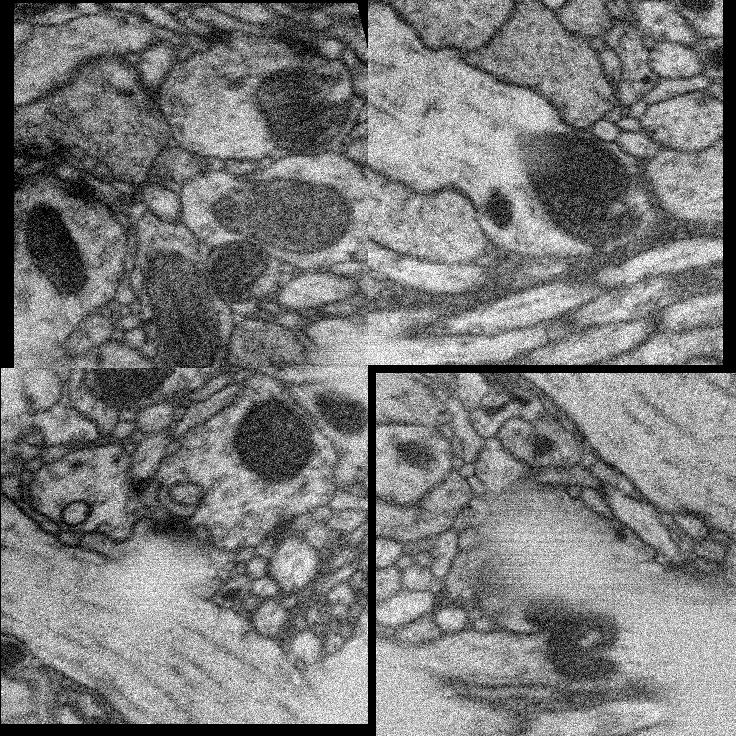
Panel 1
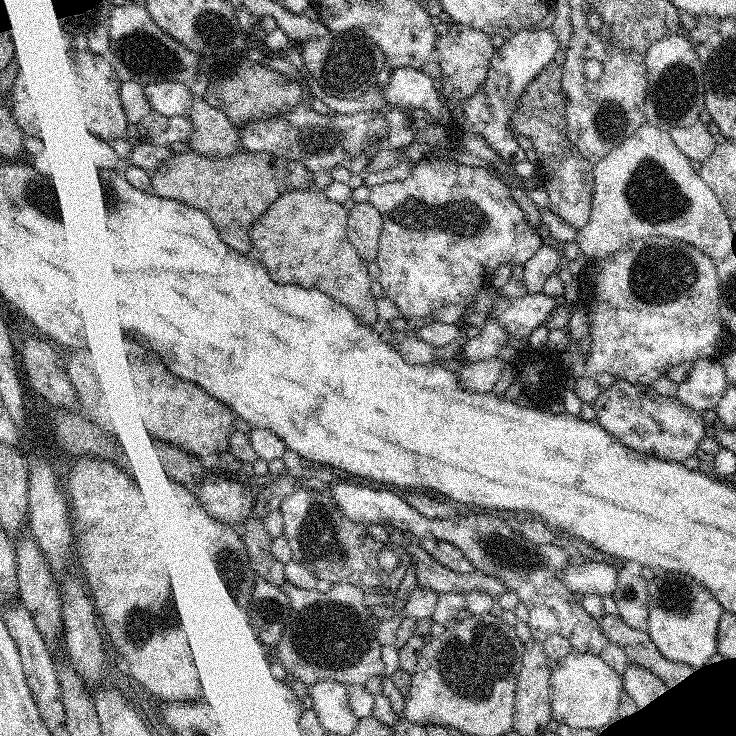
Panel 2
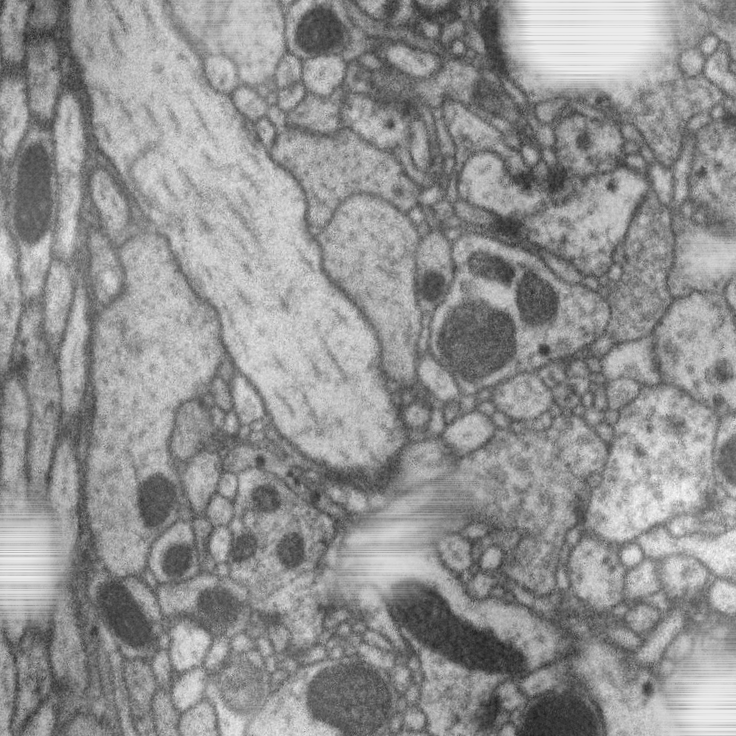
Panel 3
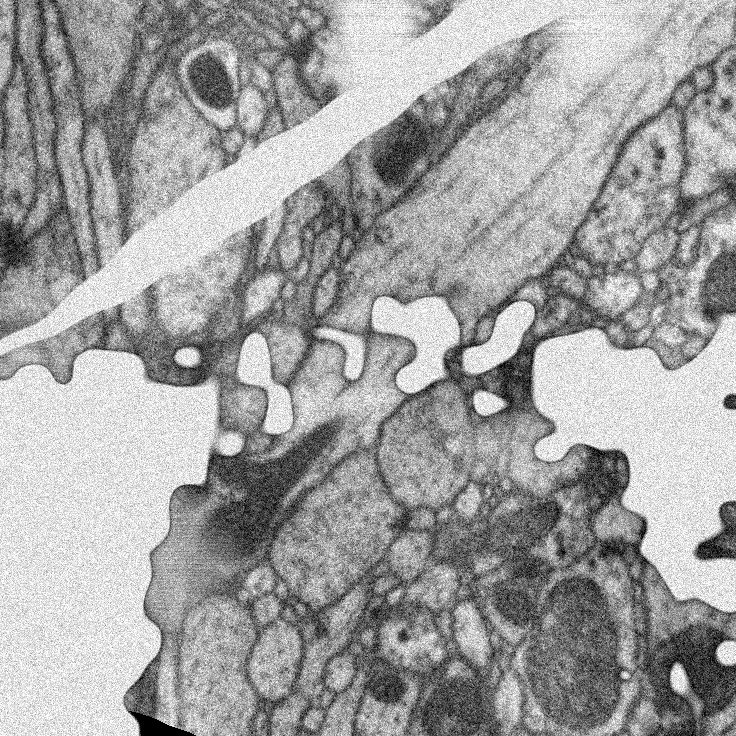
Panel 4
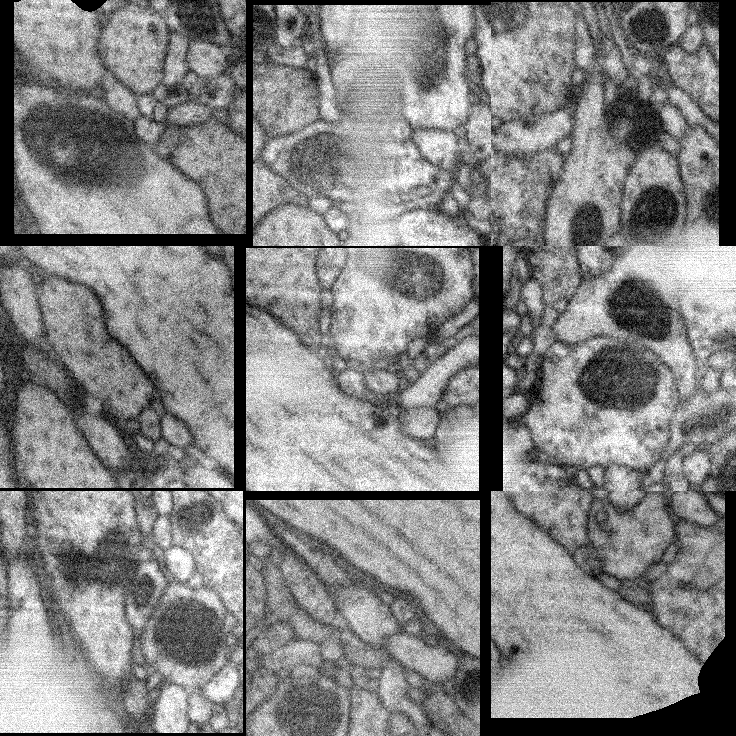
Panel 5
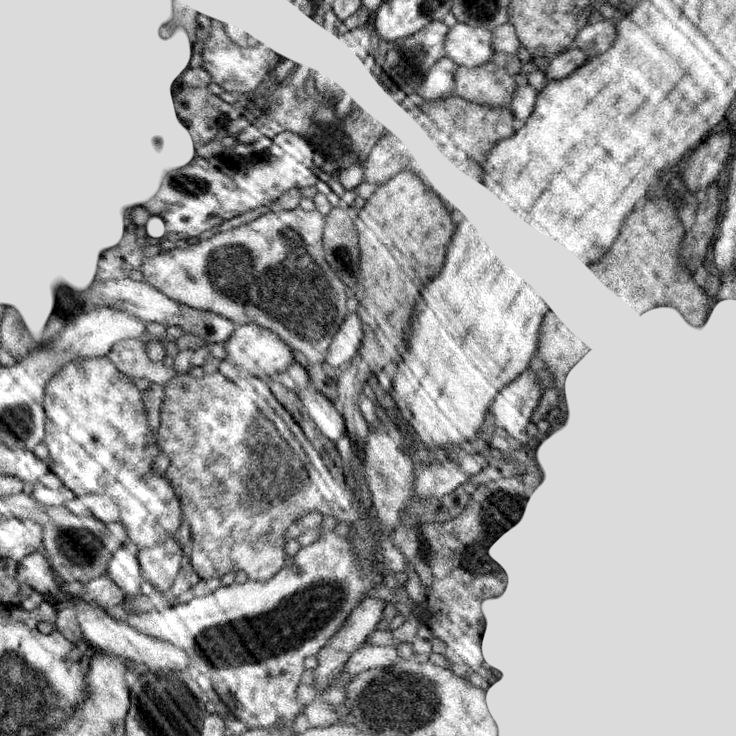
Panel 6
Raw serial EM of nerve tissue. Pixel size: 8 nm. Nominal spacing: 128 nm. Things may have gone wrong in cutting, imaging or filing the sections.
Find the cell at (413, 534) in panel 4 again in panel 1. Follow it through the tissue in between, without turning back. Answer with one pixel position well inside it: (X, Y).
(587, 16)

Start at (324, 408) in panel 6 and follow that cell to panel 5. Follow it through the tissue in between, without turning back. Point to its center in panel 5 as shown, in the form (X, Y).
(425, 392)

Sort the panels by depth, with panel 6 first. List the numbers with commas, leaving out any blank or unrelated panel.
6, 3, 2, 5, 1, 4

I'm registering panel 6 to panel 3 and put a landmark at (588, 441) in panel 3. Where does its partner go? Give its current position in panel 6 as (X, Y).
(179, 405)

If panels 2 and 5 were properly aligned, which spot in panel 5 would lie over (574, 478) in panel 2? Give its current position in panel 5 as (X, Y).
(457, 561)

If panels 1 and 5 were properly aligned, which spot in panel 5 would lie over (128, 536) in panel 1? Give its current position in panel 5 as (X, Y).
(568, 507)

